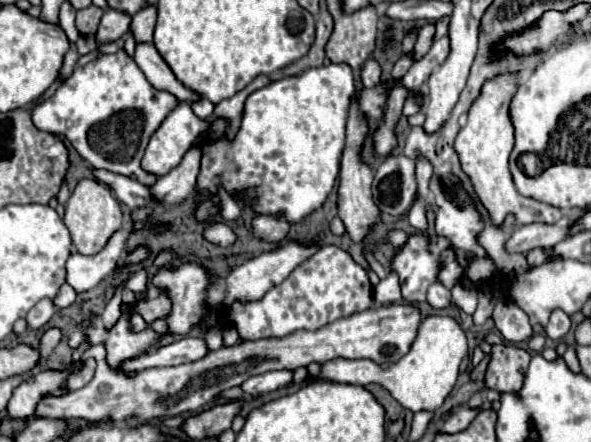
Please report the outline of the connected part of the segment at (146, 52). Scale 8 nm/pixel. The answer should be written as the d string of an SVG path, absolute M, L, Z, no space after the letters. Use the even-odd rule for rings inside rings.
M144 43L144 45L136 45L136 55L134 55L136 65L142 69L142 73L146 75L146 79L150 81L150 85L154 89L160 91L168 91L172 93L178 101L186 101L186 103L194 103L200 99L198 93L190 91L188 87L184 87L176 75L172 75L172 69L168 67L168 63L160 57L160 53L156 51L156 47L152 43Z

